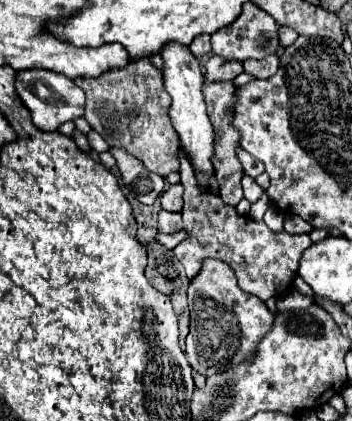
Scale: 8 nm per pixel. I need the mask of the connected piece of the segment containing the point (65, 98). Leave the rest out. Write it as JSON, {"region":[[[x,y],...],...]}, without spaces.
{"region":[[[23,70],[17,72],[17,92],[23,104],[31,110],[33,124],[43,130],[57,130],[61,124],[83,116],[85,112],[85,94],[75,82],[63,74],[55,74],[49,70]]]}

